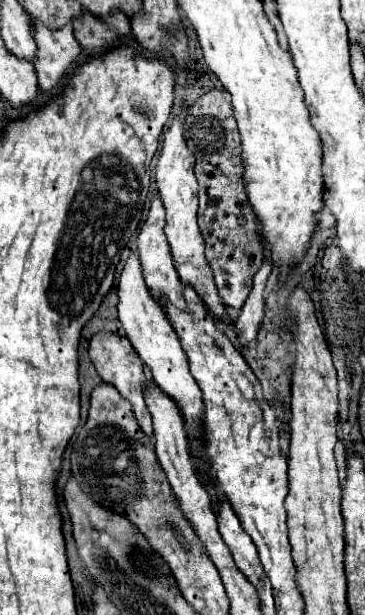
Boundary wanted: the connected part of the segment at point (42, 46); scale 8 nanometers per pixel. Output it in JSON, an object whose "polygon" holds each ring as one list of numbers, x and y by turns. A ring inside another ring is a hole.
{"polygon":[[33,19,33,27,37,29,37,61,33,61,33,65,39,87,43,91,51,91,75,61,81,47,73,37,71,25,53,31,41,25,41,21]]}

